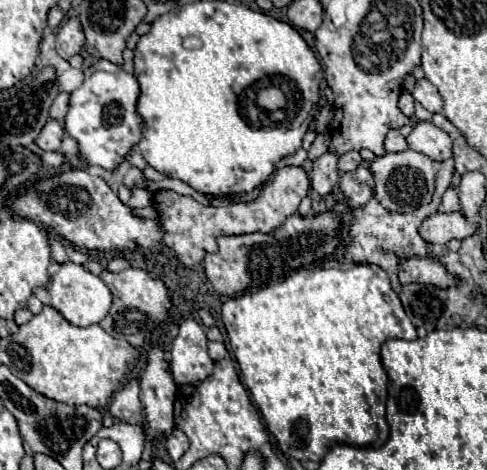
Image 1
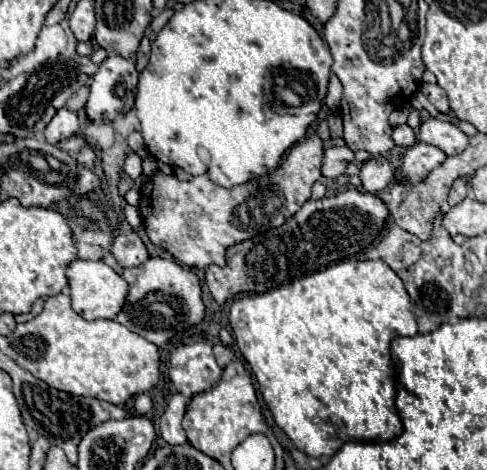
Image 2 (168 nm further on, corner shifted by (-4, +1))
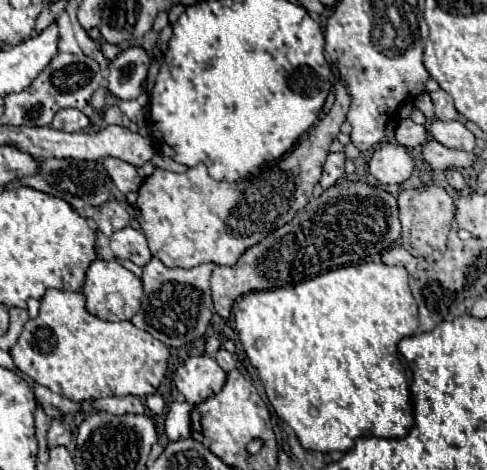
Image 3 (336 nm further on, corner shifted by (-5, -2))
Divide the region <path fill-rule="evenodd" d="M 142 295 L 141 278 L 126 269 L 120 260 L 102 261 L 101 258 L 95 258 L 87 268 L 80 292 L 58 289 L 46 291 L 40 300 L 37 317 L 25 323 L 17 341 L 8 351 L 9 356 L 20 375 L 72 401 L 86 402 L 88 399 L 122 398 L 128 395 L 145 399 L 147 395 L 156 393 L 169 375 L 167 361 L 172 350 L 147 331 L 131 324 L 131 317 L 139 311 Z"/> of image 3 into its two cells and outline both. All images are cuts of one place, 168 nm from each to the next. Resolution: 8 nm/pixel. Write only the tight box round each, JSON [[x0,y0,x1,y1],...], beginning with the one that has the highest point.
[[80,258,143,321],[8,289,172,402]]

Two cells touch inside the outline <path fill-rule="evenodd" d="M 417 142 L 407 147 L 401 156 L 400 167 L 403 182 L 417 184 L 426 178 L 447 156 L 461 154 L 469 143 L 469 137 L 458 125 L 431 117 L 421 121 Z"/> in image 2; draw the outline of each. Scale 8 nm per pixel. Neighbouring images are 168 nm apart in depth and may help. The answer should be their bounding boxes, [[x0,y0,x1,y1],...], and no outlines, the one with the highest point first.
[[417,117,469,156],[399,141,447,184]]

